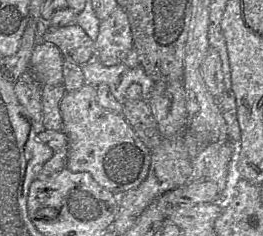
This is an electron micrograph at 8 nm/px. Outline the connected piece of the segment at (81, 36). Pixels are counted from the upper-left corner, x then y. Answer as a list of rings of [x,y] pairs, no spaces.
[[[77,24],[58,28],[49,26],[43,41],[57,46],[64,61],[83,66],[94,59],[94,41]]]

